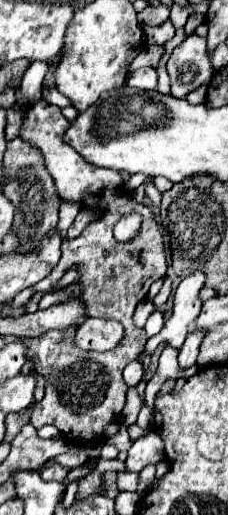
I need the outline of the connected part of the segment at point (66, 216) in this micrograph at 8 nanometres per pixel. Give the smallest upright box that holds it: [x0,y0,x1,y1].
[58,202,80,232]

